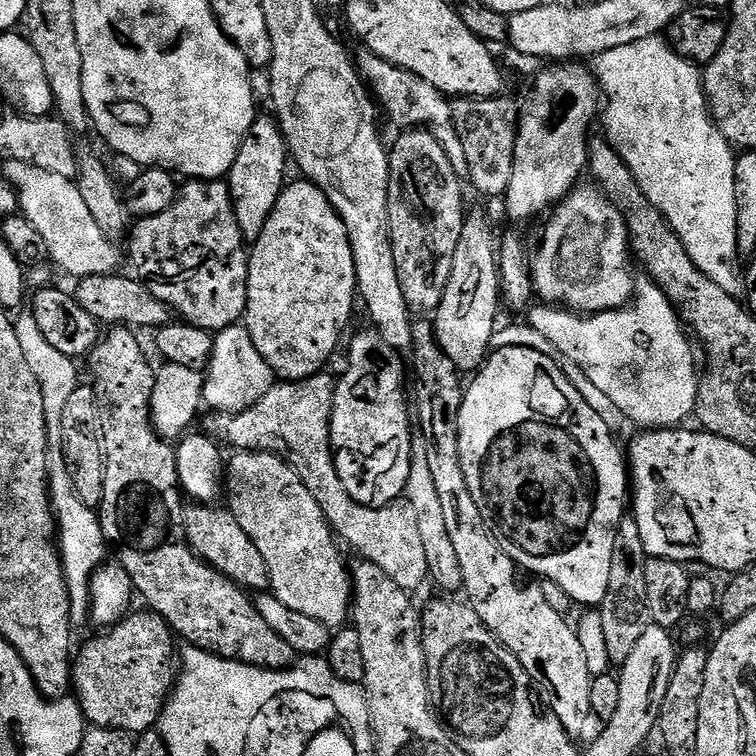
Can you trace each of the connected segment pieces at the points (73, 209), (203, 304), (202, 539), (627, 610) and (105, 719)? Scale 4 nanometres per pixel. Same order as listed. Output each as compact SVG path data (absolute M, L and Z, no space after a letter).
M5 159L2 175L20 193L20 212L46 238L50 246L50 260L75 278L111 276L117 271L116 248L113 241L98 228L89 207L82 200L77 185L69 177L32 164Z
M188 182L185 184L188 185L186 185L185 188L183 185L183 187L179 189L176 201L162 214L154 214L153 216L137 219L135 223L131 225L130 234L132 232L132 241L128 244L128 256L132 259L133 270L131 269L131 271L135 273L143 283L148 285L148 288L154 294L154 298L158 298L164 304L171 306L174 309L175 315L179 317L183 323L215 334L221 332L224 328L239 325L241 321L243 321L244 311L246 310L246 298L248 297L248 258L250 252L246 247L242 230L238 226L238 218L234 214L232 195L230 194L227 183Z
M192 502L184 509L184 525L188 531L188 543L200 559L205 560L222 575L228 576L245 590L264 590L271 582L266 560L258 552L258 547L246 536L246 531L238 526L234 514L227 507L213 506L211 503Z
M628 514L620 522L614 538L614 554L610 562L610 586L606 598L598 605L602 618L603 637L612 666L619 666L630 658L634 646L648 629L648 599L646 598L646 562L650 559L646 546L642 546L642 534L635 516Z
M143 610L144 612L133 611L131 614L123 617L119 622L112 625L111 628L101 631L101 636L96 636L93 640L88 640L84 645L79 645L78 651L74 656L72 665L72 683L74 685L75 699L80 701L80 709L84 711L85 721L89 725L97 728L113 728L119 732L127 732L129 734L139 734L155 729L160 723L160 715L164 713L164 703L168 701L172 695L173 687L178 679L178 648L172 645L174 641L174 633L169 628L168 623L161 616L153 614L151 611Z

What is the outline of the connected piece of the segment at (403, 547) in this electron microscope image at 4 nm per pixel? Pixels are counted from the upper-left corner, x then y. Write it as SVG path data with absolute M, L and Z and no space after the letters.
M317 374L305 380L276 382L253 408L239 414L213 415L212 428L221 441L229 440L234 446L233 449L270 452L280 456L297 472L298 478L310 490L333 533L341 541L344 539L357 552L357 557L374 562L374 566L386 570L386 575L394 578L398 586L402 586L409 594L415 593L415 588L422 587L424 583L427 585L430 580L426 566L426 550L422 546L422 537L418 530L418 514L414 506L406 502L388 504L385 508L363 508L358 502L354 502L354 498L350 498L350 490L346 490L346 486L342 486L342 478L338 478L336 458L332 454L330 426L335 393L336 380L328 377L328 374Z

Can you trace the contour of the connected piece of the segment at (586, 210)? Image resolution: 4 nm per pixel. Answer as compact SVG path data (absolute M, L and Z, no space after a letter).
M573 188L551 209L544 222L544 237L540 240L540 249L533 256L531 253L530 271L532 291L544 299L541 301L545 305L591 314L613 312L633 299L634 260L630 255L626 222L599 188Z

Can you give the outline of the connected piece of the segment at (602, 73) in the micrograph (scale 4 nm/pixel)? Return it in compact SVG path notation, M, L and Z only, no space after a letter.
M652 36L649 40L642 42L630 42L630 46L618 46L618 50L606 50L601 56L595 57L594 75L597 84L600 85L600 91L603 96L602 104L602 124L604 120L604 132L612 148L626 162L626 166L634 174L642 194L650 198L650 202L655 208L664 215L666 222L676 232L680 241L686 246L686 254L718 286L722 286L726 291L735 293L738 288L738 268L732 263L738 260L736 251L736 207L734 206L734 166L736 165L736 156L734 149L724 135L717 130L716 124L712 121L712 113L708 110L708 100L704 97L704 78L701 69L695 64L691 64L686 58L682 58L678 53L668 45L667 39L660 36Z

